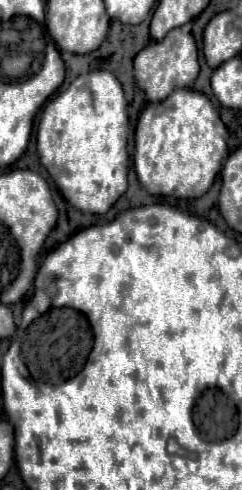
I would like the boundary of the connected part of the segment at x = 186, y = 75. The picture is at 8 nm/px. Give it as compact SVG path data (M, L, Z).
M174 28L166 34L162 42L150 42L134 58L134 78L142 88L148 102L164 100L174 88L188 88L198 76L198 50L190 32Z

